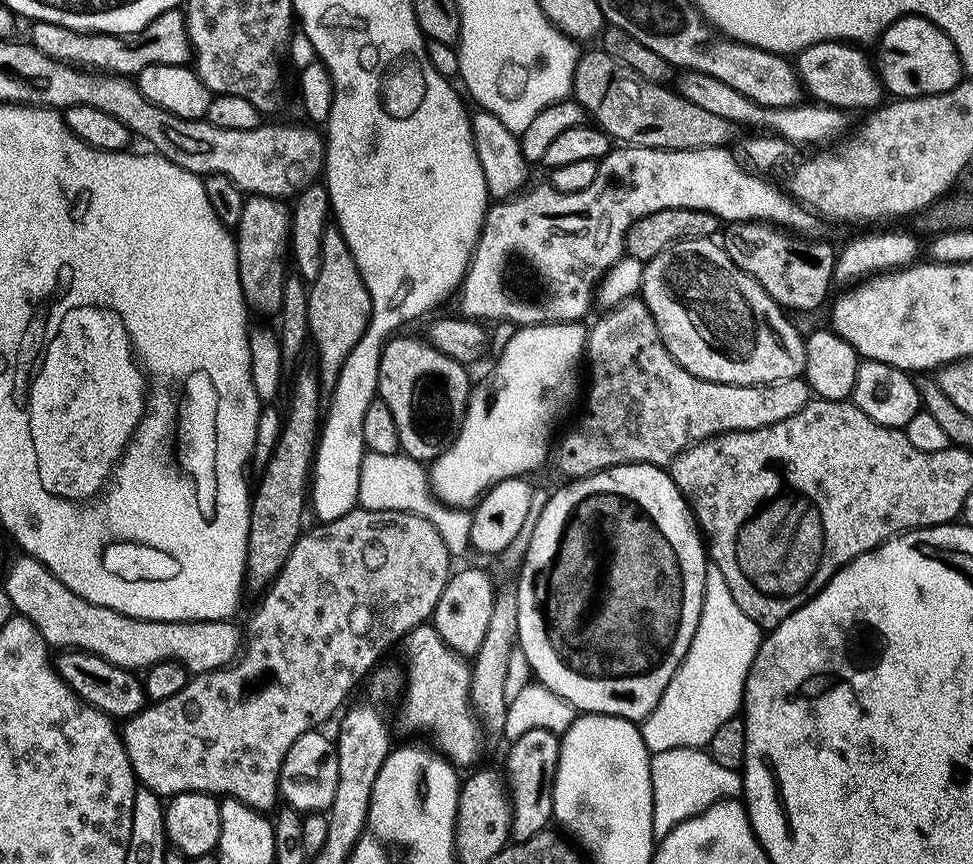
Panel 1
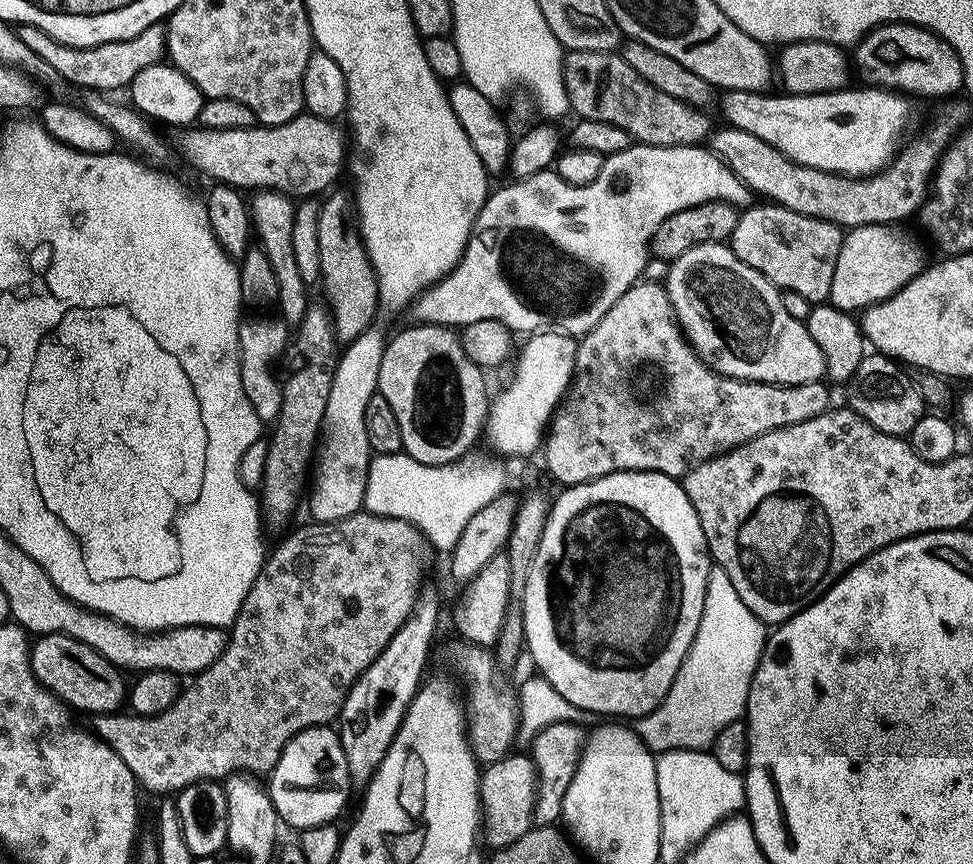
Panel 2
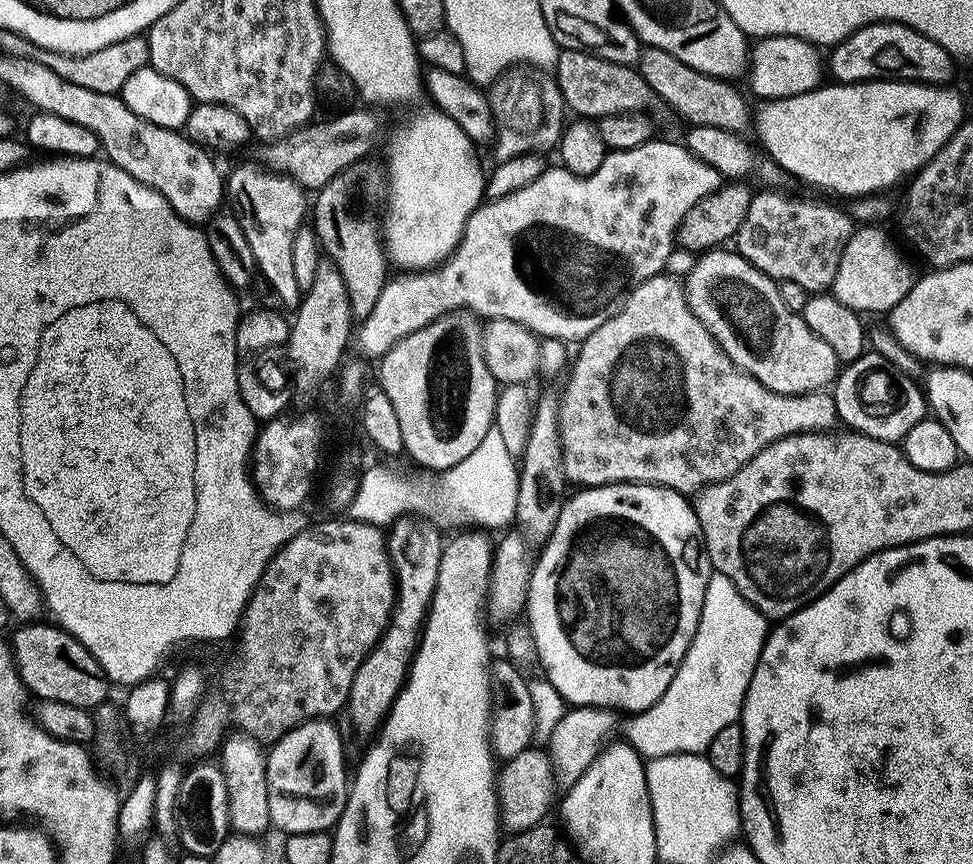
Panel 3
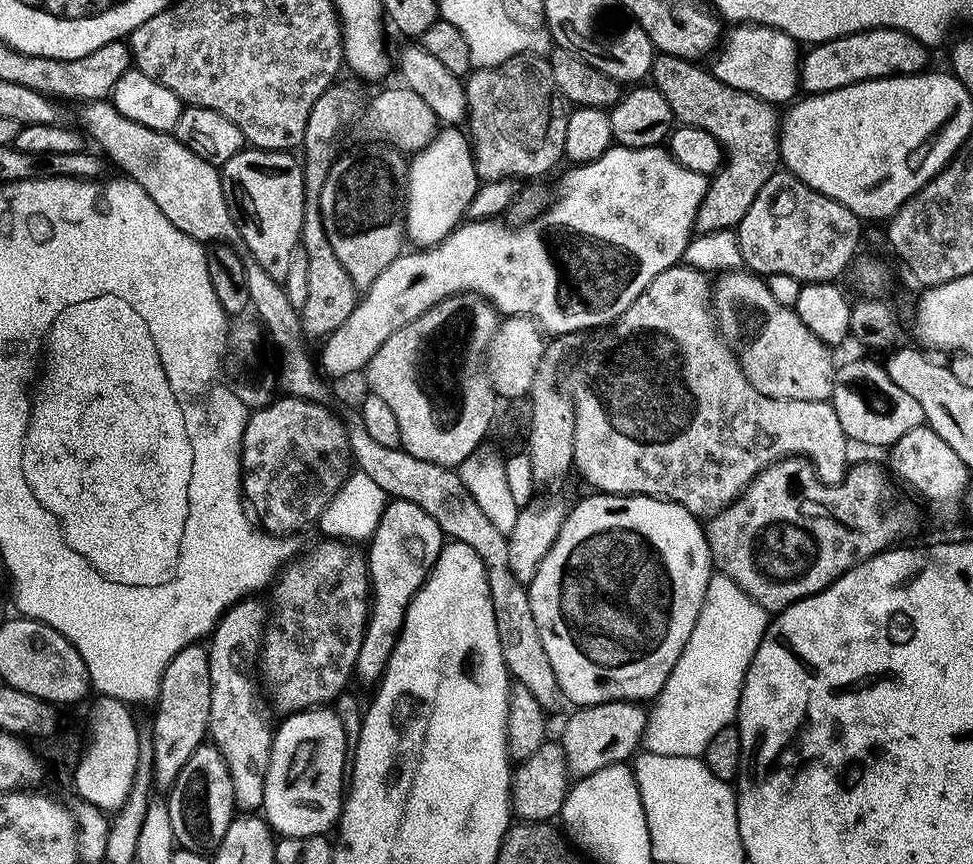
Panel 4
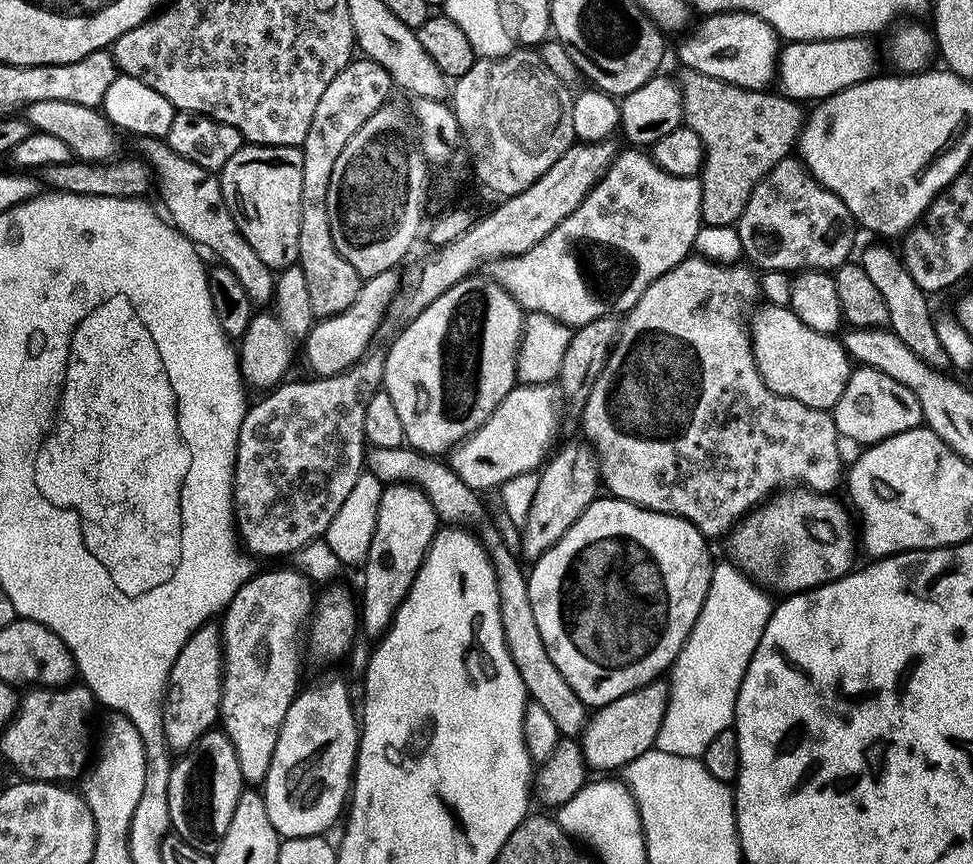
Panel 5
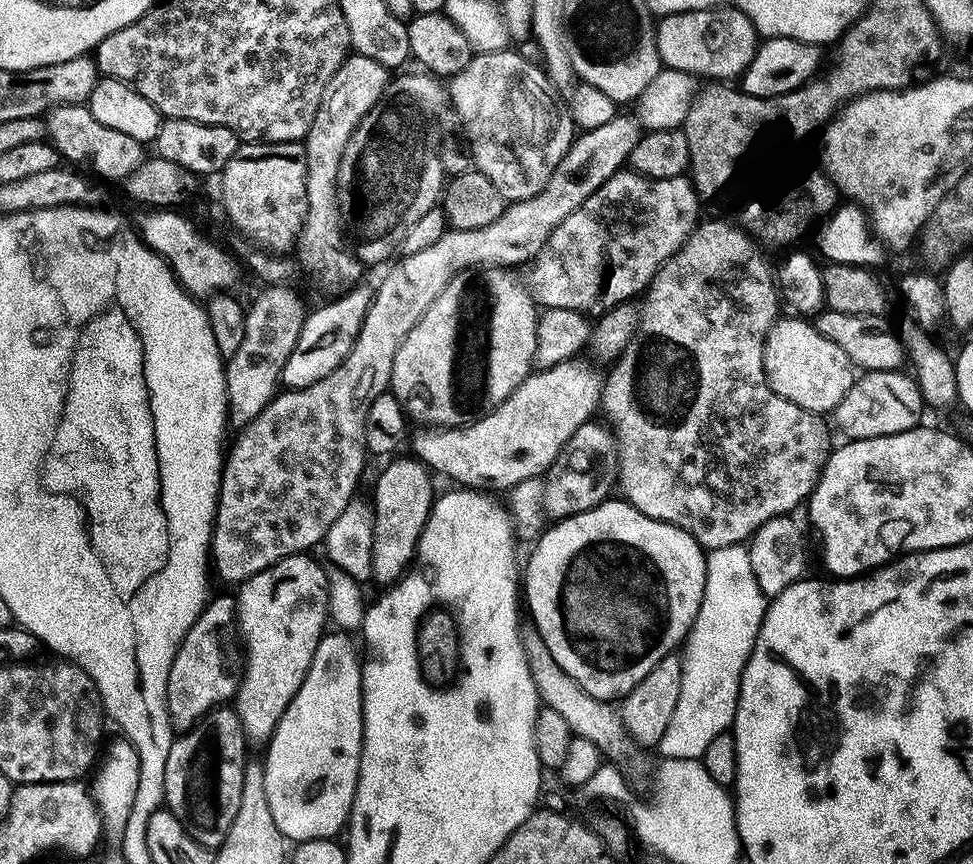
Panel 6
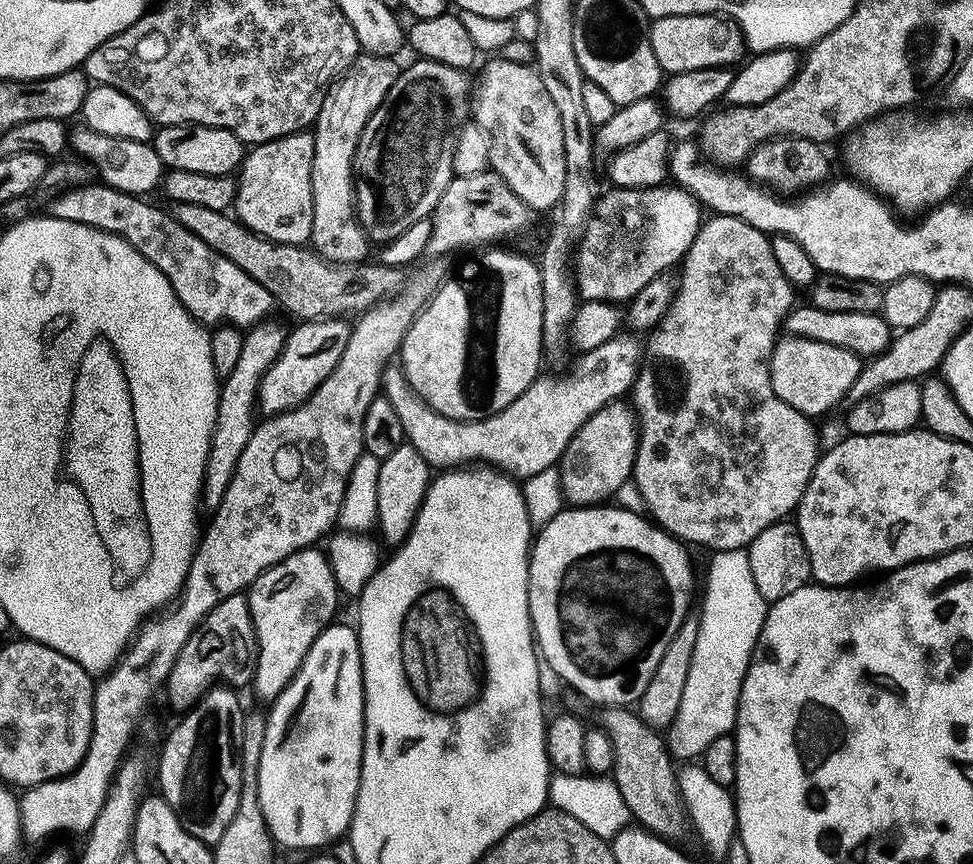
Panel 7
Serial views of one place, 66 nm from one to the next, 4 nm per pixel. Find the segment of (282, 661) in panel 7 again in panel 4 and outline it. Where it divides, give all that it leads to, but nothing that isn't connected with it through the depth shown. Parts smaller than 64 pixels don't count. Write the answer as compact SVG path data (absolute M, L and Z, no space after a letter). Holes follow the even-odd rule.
M245 598L233 604L221 616L207 641L210 662L210 722L208 736L211 743L226 758L230 780L234 782L236 807L241 813L257 812L264 807L266 774L270 766L274 724L264 713L265 701L256 693L257 681L244 671L253 667L262 647L269 609L257 598ZM212 640L212 641L211 641ZM256 683L256 684L255 684ZM264 703L264 704L263 704Z

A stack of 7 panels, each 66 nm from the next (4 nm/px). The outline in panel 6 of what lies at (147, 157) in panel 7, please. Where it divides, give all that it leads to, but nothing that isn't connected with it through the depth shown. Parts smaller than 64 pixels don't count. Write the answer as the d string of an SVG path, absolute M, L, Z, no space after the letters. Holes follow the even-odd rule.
M63 104L51 109L47 113L46 123L47 137L59 150L61 157L73 169L83 170L93 177L101 176L96 177L101 181L122 182L127 176L134 174L134 170L138 170L138 166L146 159L145 145L141 141L130 138L130 134L122 134L110 126L102 126L102 122L98 122L98 118L90 114L87 104Z

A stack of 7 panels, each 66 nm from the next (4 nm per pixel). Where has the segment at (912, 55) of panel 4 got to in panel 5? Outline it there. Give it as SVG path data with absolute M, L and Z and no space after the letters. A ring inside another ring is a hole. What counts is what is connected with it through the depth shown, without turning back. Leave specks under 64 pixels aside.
M863 36L829 40L794 40L785 43L776 62L775 83L791 100L819 102L877 75L876 48Z

